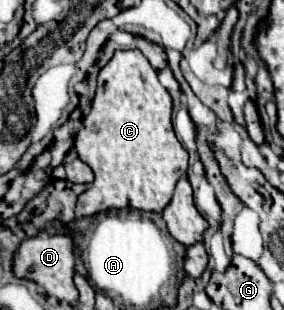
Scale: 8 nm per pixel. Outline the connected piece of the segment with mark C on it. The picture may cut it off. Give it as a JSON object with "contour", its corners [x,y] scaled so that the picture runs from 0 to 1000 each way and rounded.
{"contour":[[[405,165],[391,197],[349,229],[320,365],[292,384],[264,474],[278,513],[335,558],[335,584],[271,642],[271,706],[335,694],[342,681],[440,668],[567,687],[602,648],[623,577],[658,552],[658,487],[623,455],[602,410],[602,306],[560,268],[553,229],[525,210],[496,165]]]}

